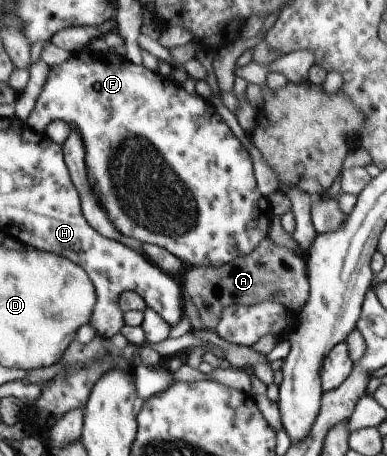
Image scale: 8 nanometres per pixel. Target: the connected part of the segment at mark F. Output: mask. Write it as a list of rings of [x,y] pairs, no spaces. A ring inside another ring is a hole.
[[[89,48],[84,49],[79,53],[70,54],[64,62],[50,67],[46,82],[44,82],[42,90],[24,123],[35,133],[43,133],[46,125],[56,119],[64,121],[71,130],[76,130],[80,135],[85,152],[84,168],[92,196],[99,204],[100,211],[104,211],[108,220],[121,235],[130,236],[141,243],[150,243],[163,248],[173,254],[188,269],[196,267],[218,268],[234,259],[246,256],[267,236],[273,215],[265,205],[265,199],[256,186],[248,151],[245,151],[243,144],[239,144],[239,140],[231,133],[228,125],[223,118],[220,118],[210,101],[204,100],[196,93],[186,93],[174,79],[162,78],[157,72],[148,70],[142,64],[134,64],[110,50],[106,53],[99,53]]]

